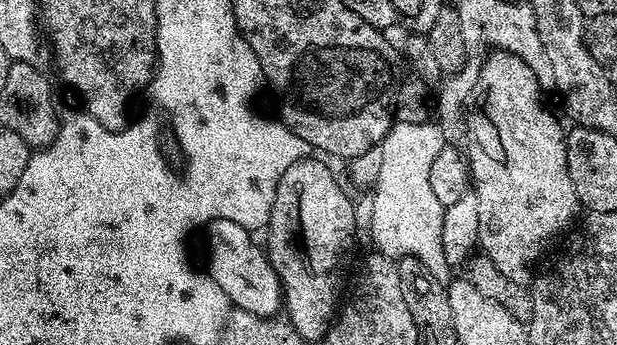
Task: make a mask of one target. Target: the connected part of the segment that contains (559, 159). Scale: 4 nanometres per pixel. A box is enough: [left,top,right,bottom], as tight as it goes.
[464,49,580,286]

